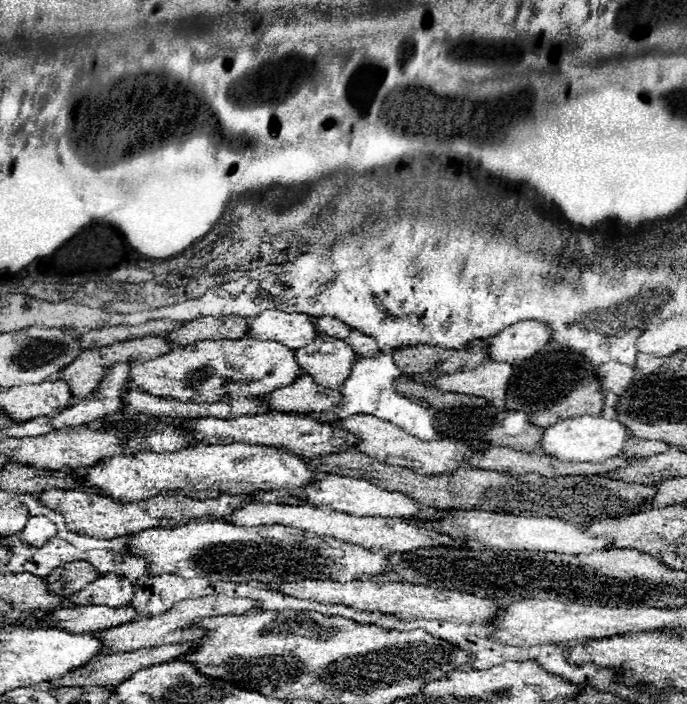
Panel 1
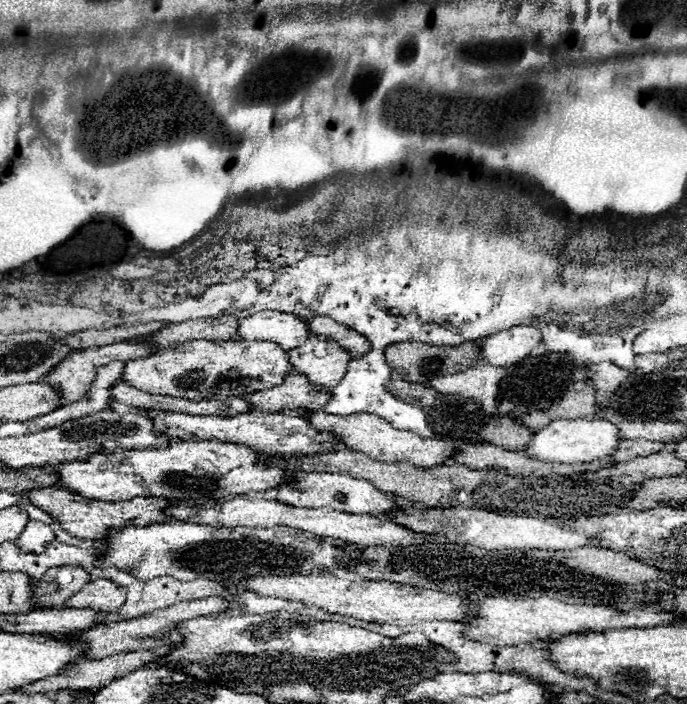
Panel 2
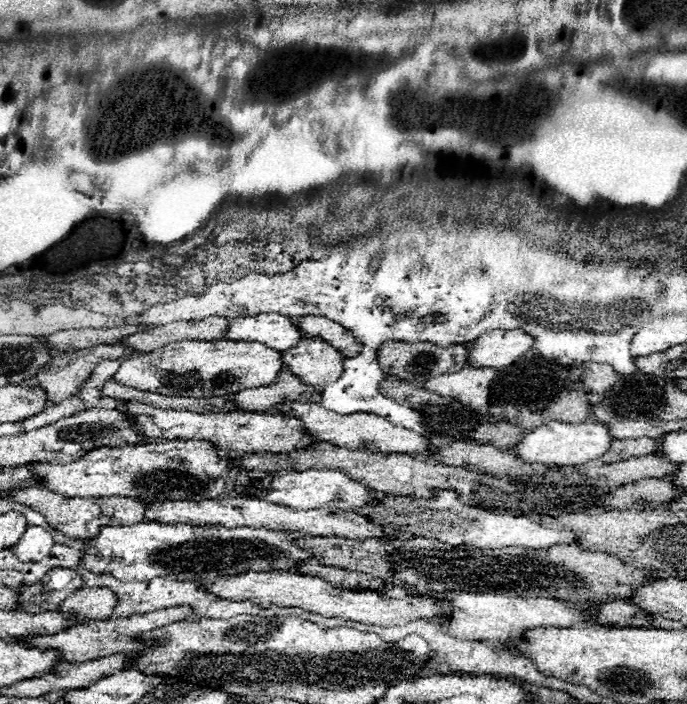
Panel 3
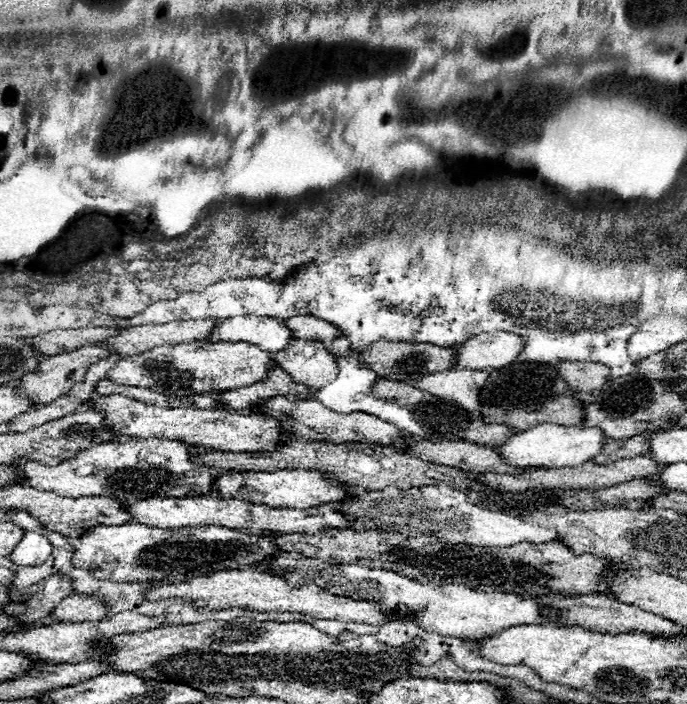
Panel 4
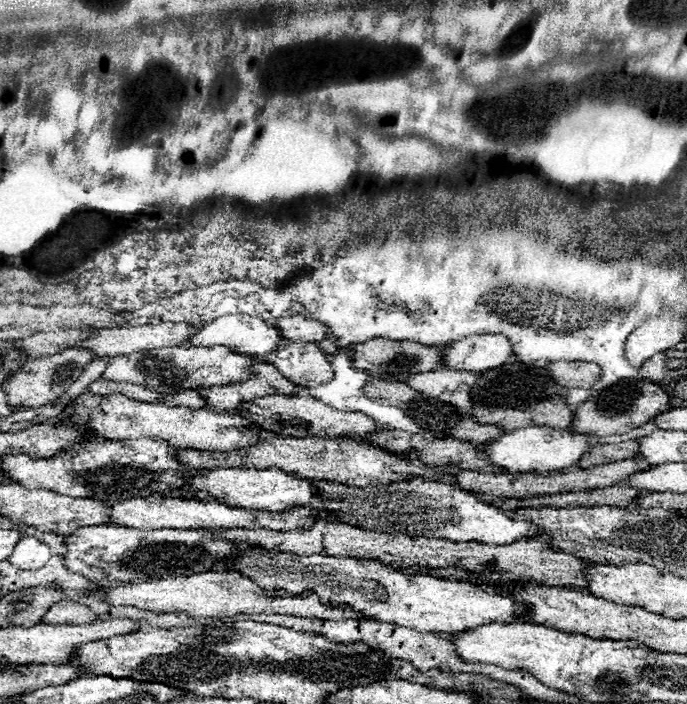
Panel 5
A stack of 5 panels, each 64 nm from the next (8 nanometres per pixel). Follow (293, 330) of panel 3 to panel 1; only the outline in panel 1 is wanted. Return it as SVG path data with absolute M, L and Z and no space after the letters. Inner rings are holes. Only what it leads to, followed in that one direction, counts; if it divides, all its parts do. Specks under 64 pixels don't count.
M264 310L262 314L248 318L248 336L250 338L270 338L272 342L282 342L284 346L298 350L298 346L306 346L310 338L316 338L318 332L314 328L314 318L296 312L280 312L280 310Z

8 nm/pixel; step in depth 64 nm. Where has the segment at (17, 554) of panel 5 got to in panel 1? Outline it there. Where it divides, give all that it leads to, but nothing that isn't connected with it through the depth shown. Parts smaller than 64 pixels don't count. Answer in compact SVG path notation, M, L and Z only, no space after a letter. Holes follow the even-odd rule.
M30 516L20 538L22 538L24 544L40 548L54 536L56 536L56 526L48 518L44 518L44 516Z

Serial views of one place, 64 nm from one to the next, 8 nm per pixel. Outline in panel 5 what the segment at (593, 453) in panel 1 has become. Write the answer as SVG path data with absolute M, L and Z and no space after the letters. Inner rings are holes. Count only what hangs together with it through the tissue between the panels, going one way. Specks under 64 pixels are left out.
M528 426L518 428L514 432L504 432L496 440L480 446L488 456L488 462L496 468L502 468L508 474L514 472L548 472L548 470L562 470L574 466L582 454L590 452L588 438L584 434L572 434L568 430L556 428L540 428Z

